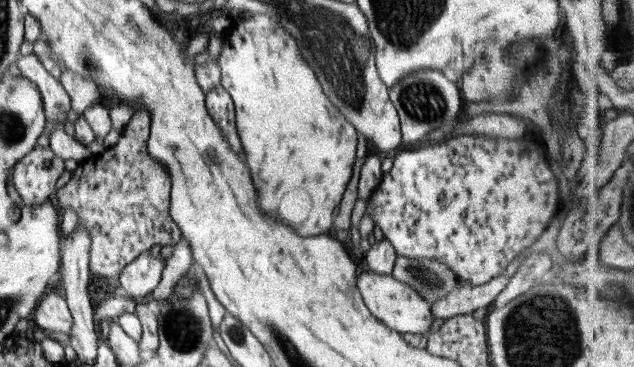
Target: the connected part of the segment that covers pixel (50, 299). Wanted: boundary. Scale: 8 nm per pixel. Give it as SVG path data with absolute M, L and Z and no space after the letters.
M55 289L41 296L34 315L35 325L43 330L61 331L67 334L73 326L73 317L71 317L67 301L63 293Z

